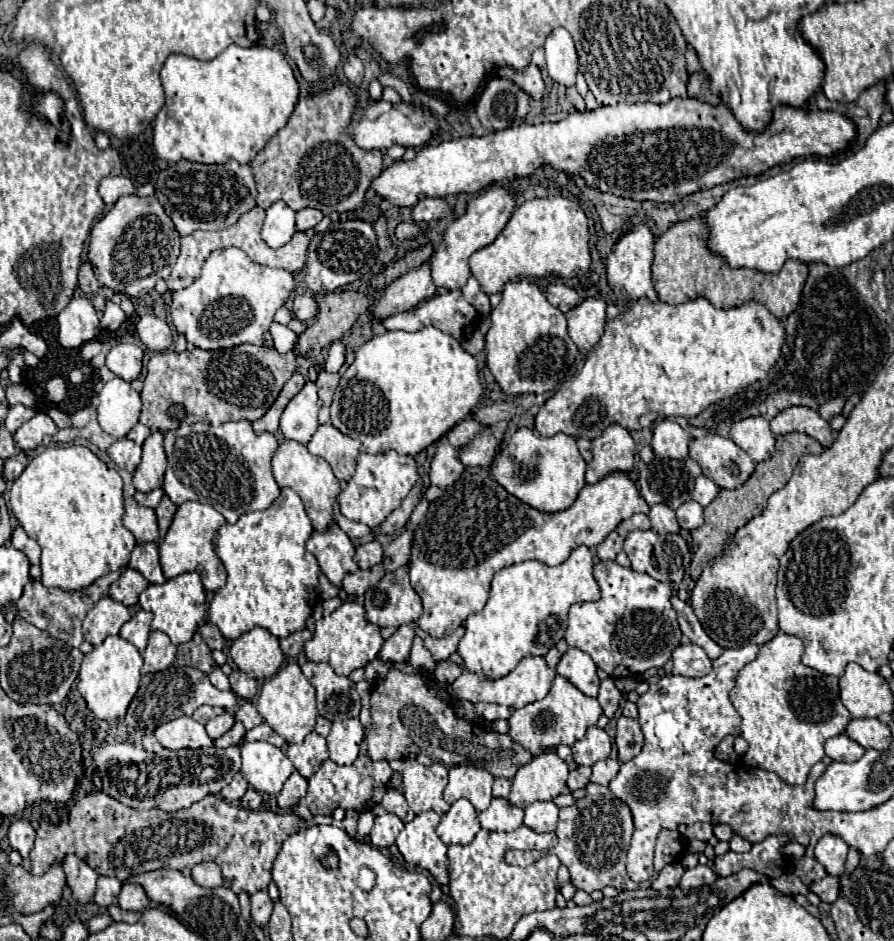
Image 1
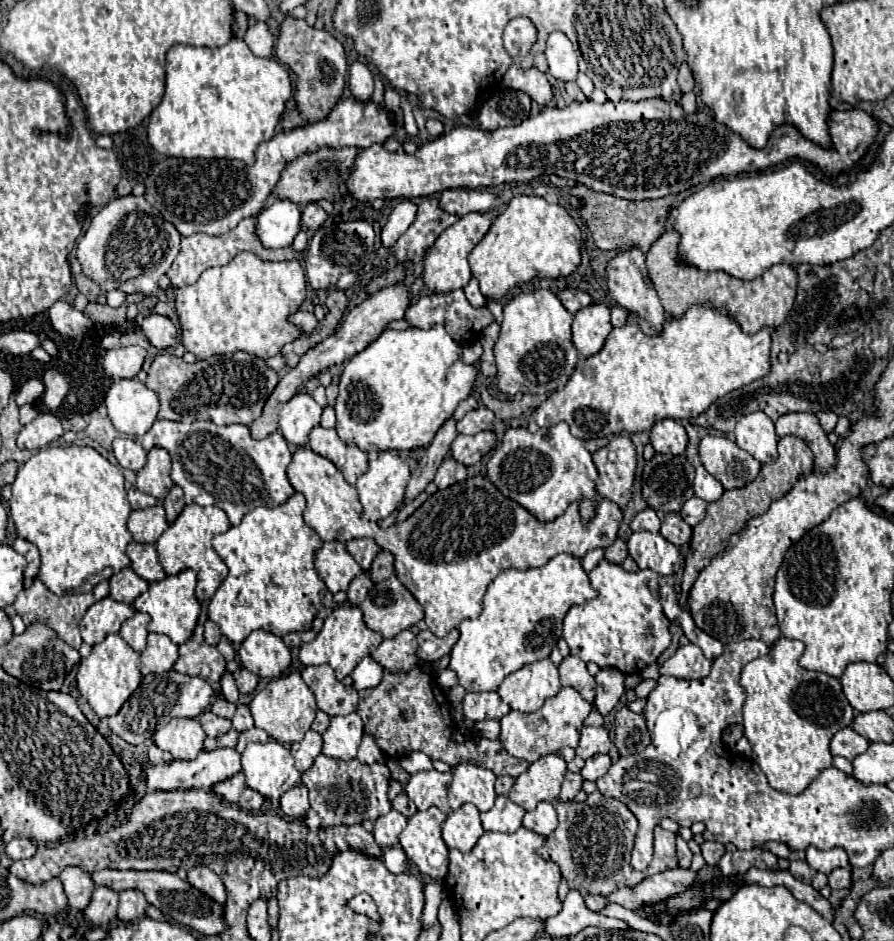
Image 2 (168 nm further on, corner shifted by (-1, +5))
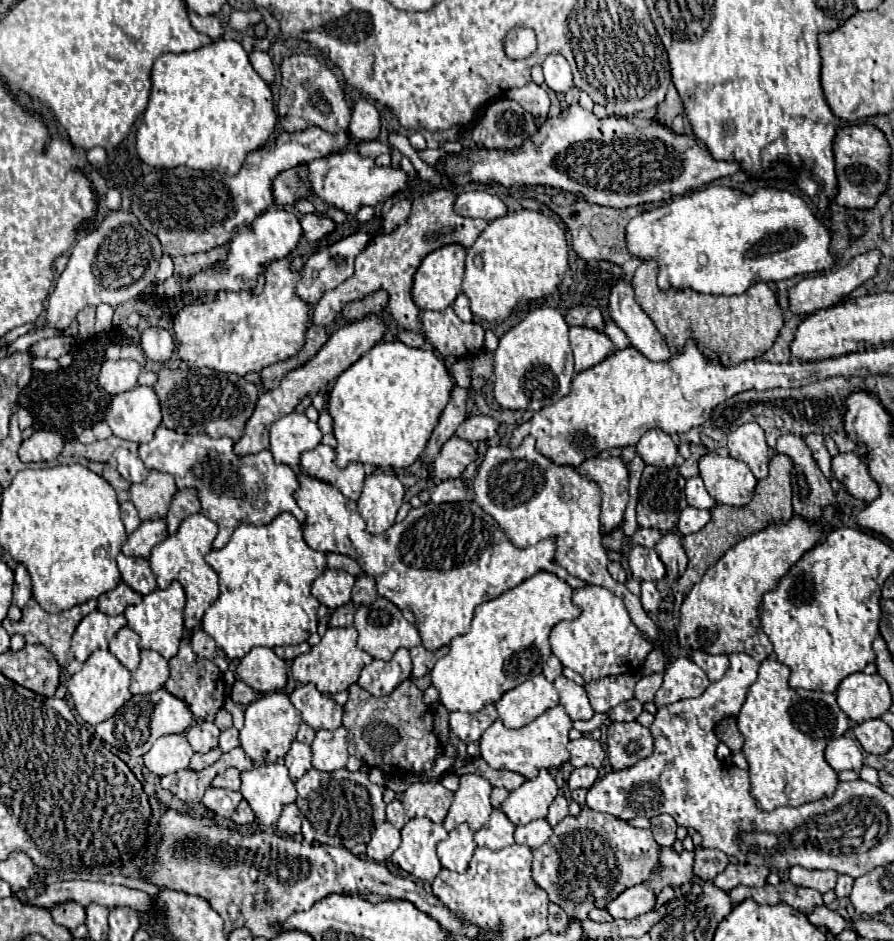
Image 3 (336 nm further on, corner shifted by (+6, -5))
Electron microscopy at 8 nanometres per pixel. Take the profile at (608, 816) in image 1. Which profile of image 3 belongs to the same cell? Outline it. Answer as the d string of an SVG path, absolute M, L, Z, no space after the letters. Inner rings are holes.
M583 808L579 816L563 818L553 828L553 836L533 850L533 880L549 894L549 900L559 904L569 916L585 920L593 908L605 908L623 890L647 882L651 872L659 868L659 850L661 846L655 842L651 830L633 828L621 818Z

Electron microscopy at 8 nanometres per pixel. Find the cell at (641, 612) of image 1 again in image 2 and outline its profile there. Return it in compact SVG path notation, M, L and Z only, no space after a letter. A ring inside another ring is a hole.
M602 560L590 574L590 586L598 590L598 596L582 606L572 606L564 618L562 638L570 646L570 654L578 656L584 662L594 662L600 668L618 668L624 674L638 674L644 666L658 660L658 656L670 644L670 620L664 616L660 606L660 576L652 570L626 572L618 564Z

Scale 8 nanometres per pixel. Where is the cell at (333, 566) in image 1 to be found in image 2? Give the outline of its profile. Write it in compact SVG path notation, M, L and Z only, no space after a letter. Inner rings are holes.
M324 542L324 546L316 552L316 572L324 580L326 588L336 594L346 590L348 584L362 574L362 568L348 554L344 542Z

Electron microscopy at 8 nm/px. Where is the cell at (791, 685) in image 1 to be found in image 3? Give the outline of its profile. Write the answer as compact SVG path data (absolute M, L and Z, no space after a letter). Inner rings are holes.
M763 660L759 678L751 684L737 718L739 732L745 738L743 754L749 764L751 792L761 810L801 806L829 796L839 782L837 772L825 762L823 750L831 738L847 732L849 718L837 706L835 694L791 688L789 672L789 666L779 660Z

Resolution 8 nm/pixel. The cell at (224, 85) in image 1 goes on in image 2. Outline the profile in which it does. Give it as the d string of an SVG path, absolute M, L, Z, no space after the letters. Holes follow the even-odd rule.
M232 38L220 48L196 48L196 46L184 46L176 44L166 54L166 92L162 96L162 102L152 110L150 122L148 122L148 142L150 146L164 154L164 156L176 156L176 158L226 158L226 160L242 160L246 166L254 164L254 150L260 142L270 140L276 134L276 128L280 124L286 100L292 96L292 82L286 72L286 68L274 60L274 58L258 58L250 52L246 42L242 38Z

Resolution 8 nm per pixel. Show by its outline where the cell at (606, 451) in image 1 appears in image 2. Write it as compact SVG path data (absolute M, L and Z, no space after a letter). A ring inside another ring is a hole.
M614 436L606 448L594 452L594 464L600 474L596 482L598 494L624 510L632 498L636 472L636 450L630 436Z

